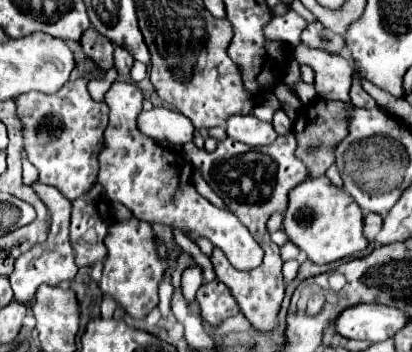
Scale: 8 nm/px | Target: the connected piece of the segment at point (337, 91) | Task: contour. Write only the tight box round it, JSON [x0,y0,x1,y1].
[295,44,352,102]

